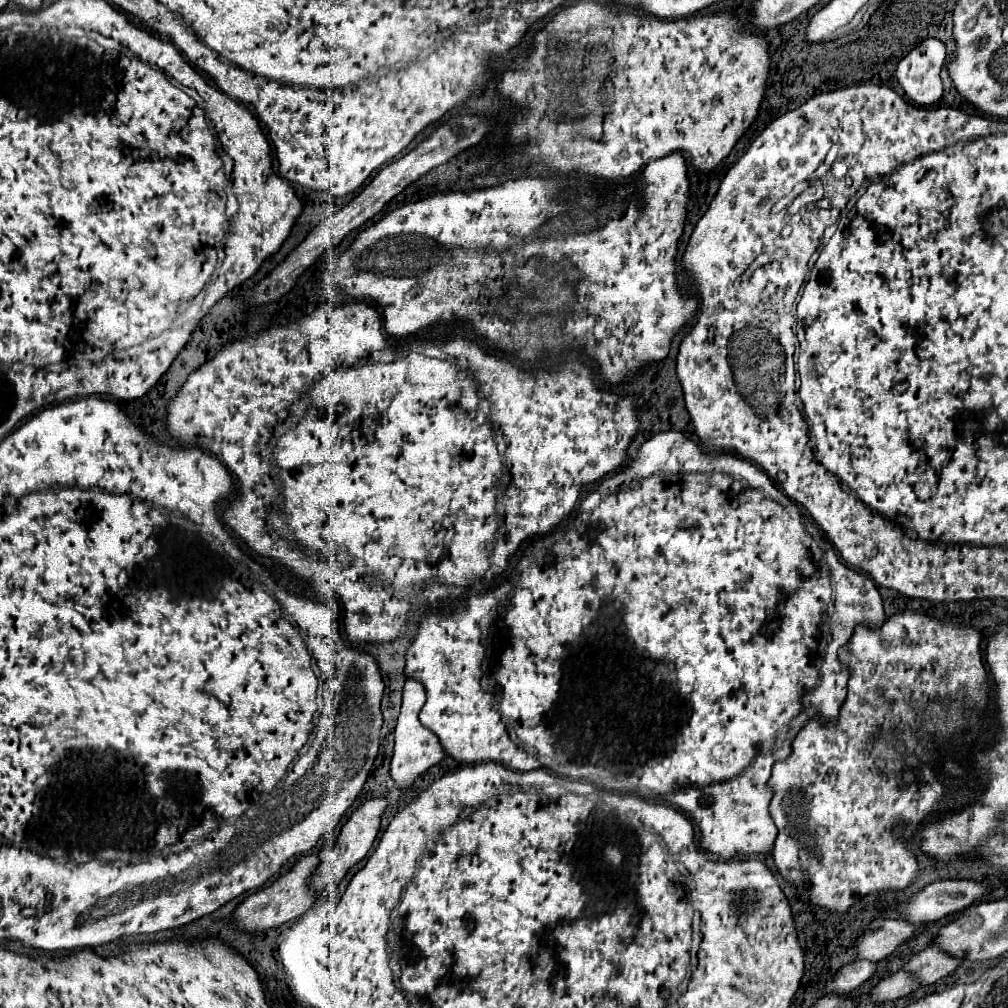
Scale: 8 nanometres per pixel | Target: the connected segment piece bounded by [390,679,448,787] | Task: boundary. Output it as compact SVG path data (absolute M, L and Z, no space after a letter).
M408 679L404 685L404 695L402 695L402 711L398 717L396 731L394 731L396 745L394 745L394 755L392 755L392 763L390 763L390 775L400 787L410 785L420 773L424 773L426 769L430 769L432 765L436 765L448 757L448 755L444 755L444 749L442 749L438 737L432 731L428 731L426 727L422 727L422 723L418 721L418 713L420 713L424 701L426 701L426 689L420 685L420 681Z

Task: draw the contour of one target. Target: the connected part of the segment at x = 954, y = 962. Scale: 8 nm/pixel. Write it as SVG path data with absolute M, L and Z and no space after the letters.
M932 945L932 947L924 949L922 953L918 953L916 957L912 957L904 965L904 969L910 973L916 973L924 985L930 985L930 983L936 983L938 979L954 973L960 967L960 963L962 963L962 959L956 959L950 953L942 951L938 945Z

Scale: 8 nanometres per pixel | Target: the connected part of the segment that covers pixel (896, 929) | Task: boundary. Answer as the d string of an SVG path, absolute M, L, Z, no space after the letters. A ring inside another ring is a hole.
M876 919L870 925L870 931L866 931L860 939L858 939L858 957L860 959L870 959L870 961L882 961L888 955L892 955L900 945L904 945L908 939L912 939L916 935L916 925L908 923L908 921L894 921L894 919Z

